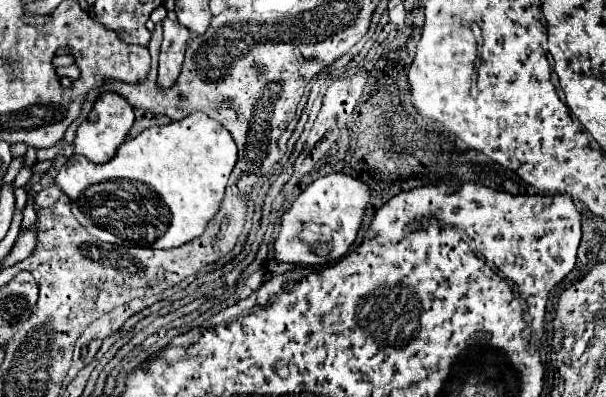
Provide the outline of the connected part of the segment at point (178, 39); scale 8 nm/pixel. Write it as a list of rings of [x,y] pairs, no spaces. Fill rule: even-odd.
[[[165,17],[161,25],[163,25],[163,45],[159,53],[159,79],[157,81],[165,89],[165,87],[171,87],[175,79],[179,77],[185,49],[191,39],[191,31],[171,21],[169,17]]]

